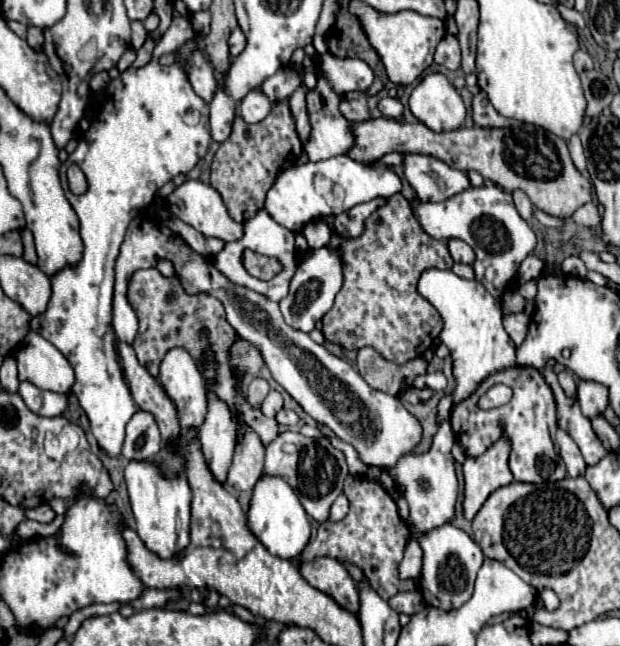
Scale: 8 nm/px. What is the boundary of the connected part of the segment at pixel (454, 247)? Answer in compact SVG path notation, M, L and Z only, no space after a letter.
M451 239L449 241L449 251L451 251L451 257L455 263L465 263L465 265L471 265L475 261L475 253L473 249L461 241L461 239Z

